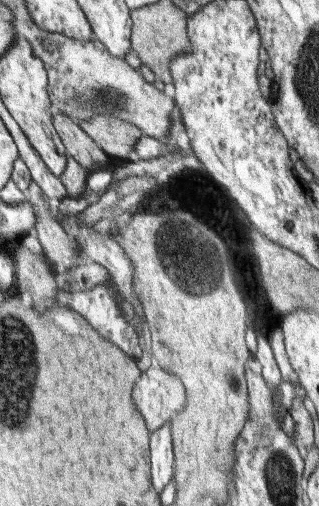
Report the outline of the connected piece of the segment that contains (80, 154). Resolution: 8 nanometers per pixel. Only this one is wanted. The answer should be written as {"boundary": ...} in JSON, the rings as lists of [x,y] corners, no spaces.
{"boundary":[[[65,114],[55,115],[52,123],[66,147],[66,153],[76,159],[89,172],[110,165],[111,157]]]}

